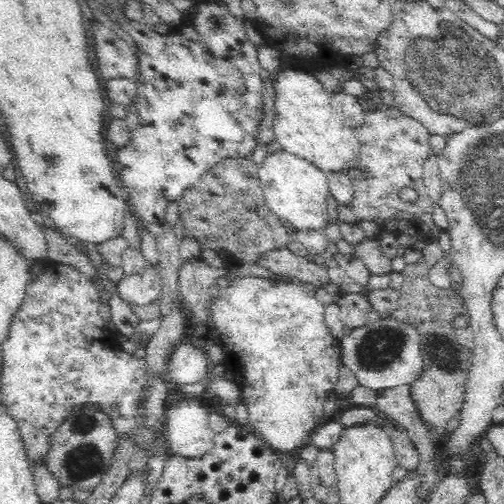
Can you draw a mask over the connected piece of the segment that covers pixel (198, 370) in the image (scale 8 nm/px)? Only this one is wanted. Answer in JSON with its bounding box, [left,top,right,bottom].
[166,343,211,386]

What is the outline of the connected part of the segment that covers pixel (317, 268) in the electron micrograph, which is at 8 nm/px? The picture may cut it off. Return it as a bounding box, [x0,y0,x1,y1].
[257,248,329,288]

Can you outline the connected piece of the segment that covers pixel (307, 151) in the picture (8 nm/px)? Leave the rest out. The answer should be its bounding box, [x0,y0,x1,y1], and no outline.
[274,70,360,174]

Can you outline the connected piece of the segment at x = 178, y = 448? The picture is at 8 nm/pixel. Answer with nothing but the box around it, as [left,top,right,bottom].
[165,400,216,459]

